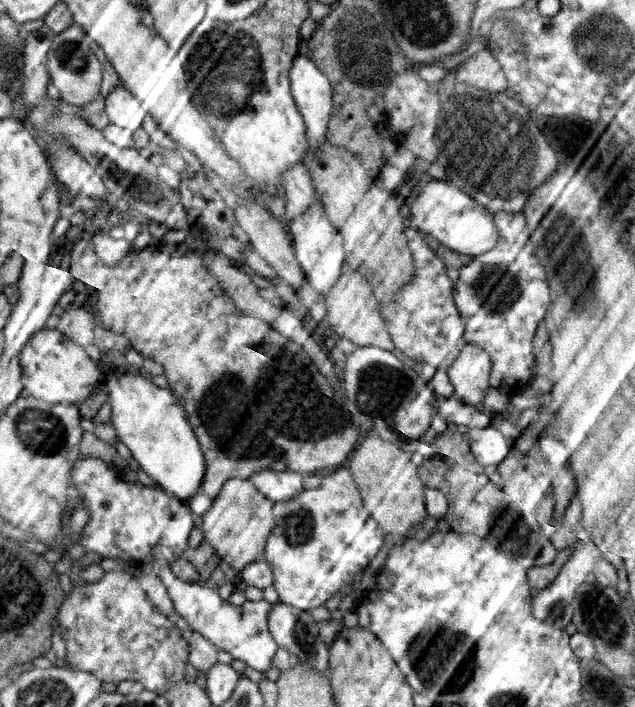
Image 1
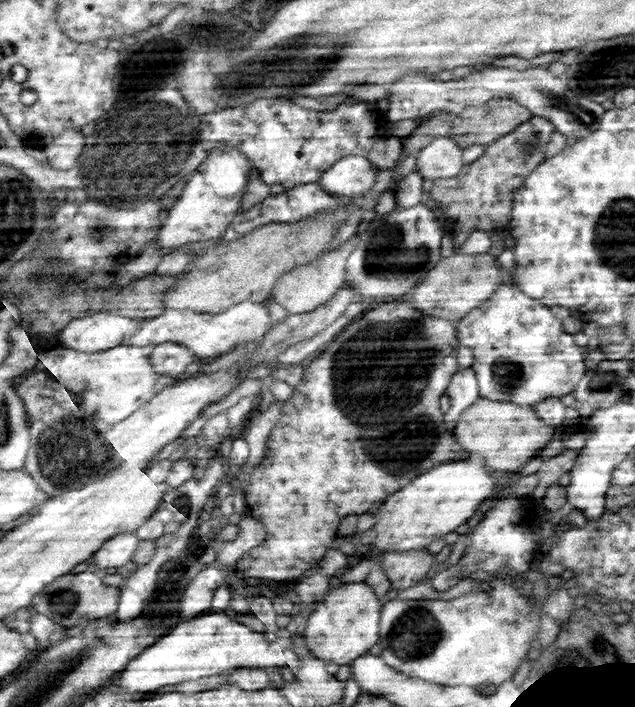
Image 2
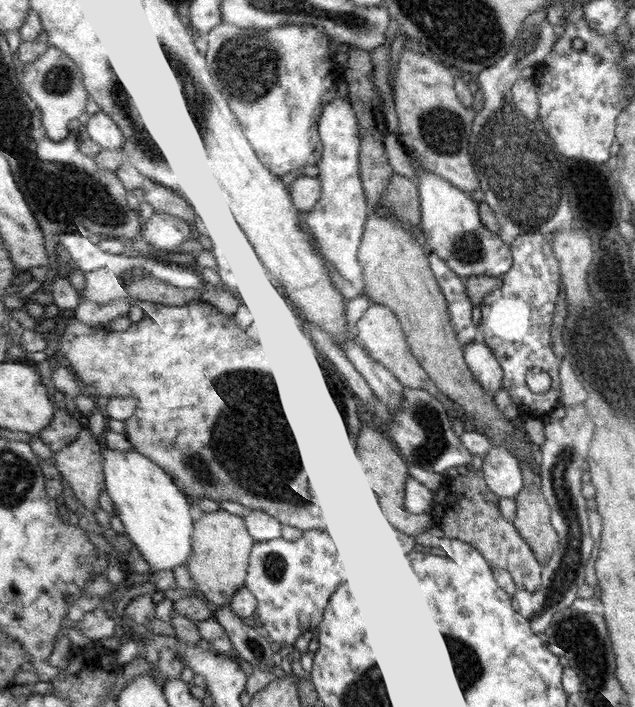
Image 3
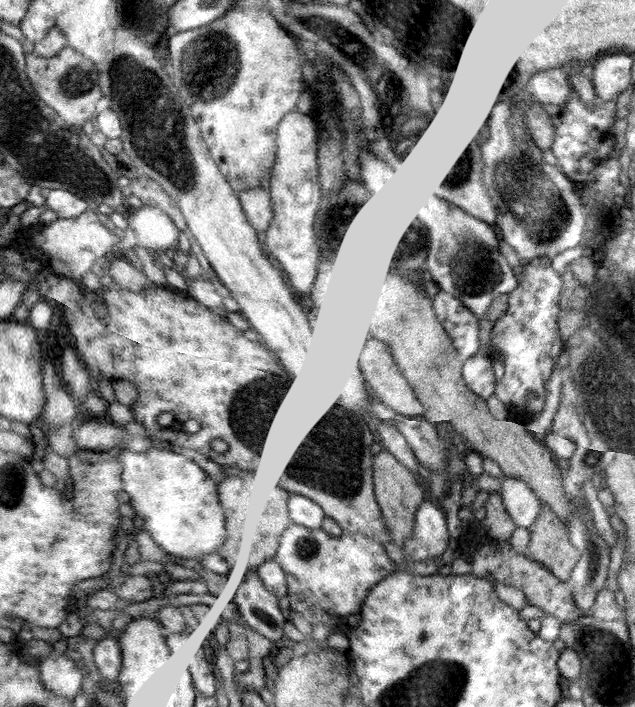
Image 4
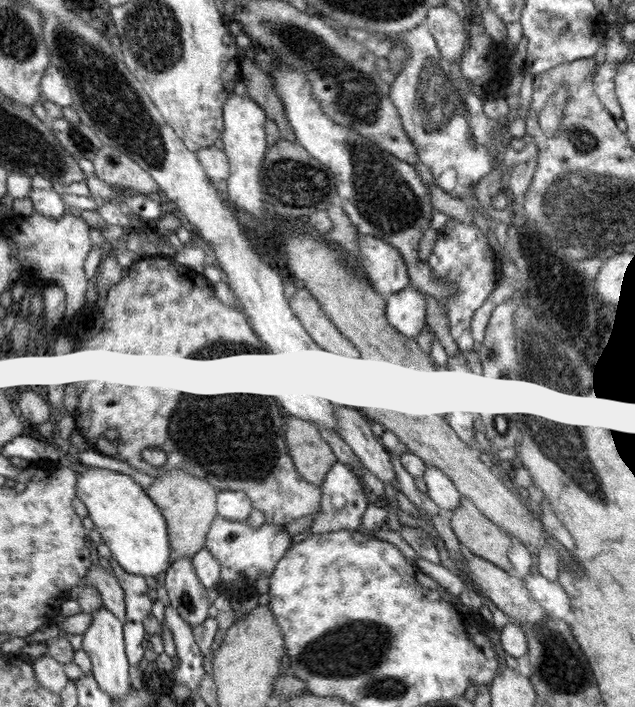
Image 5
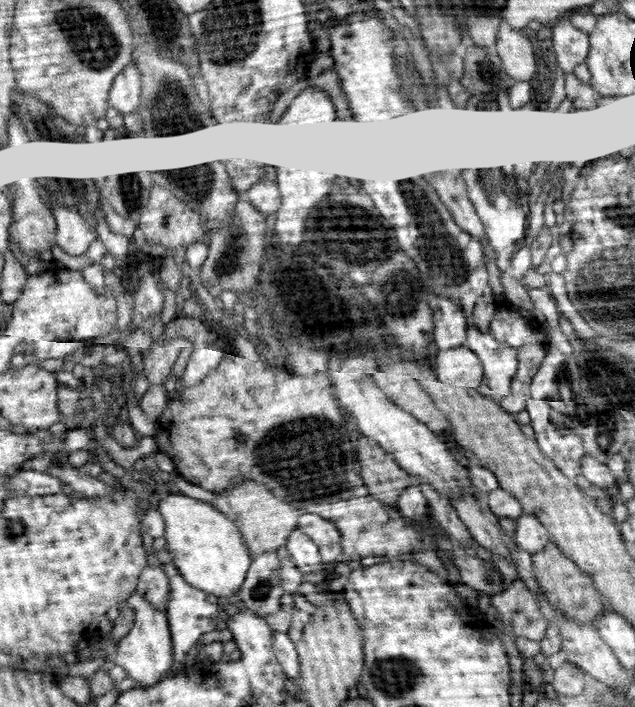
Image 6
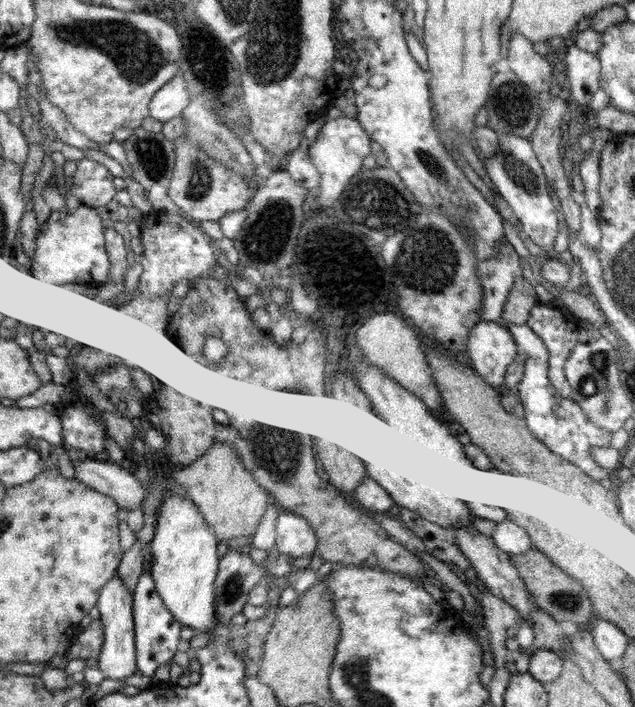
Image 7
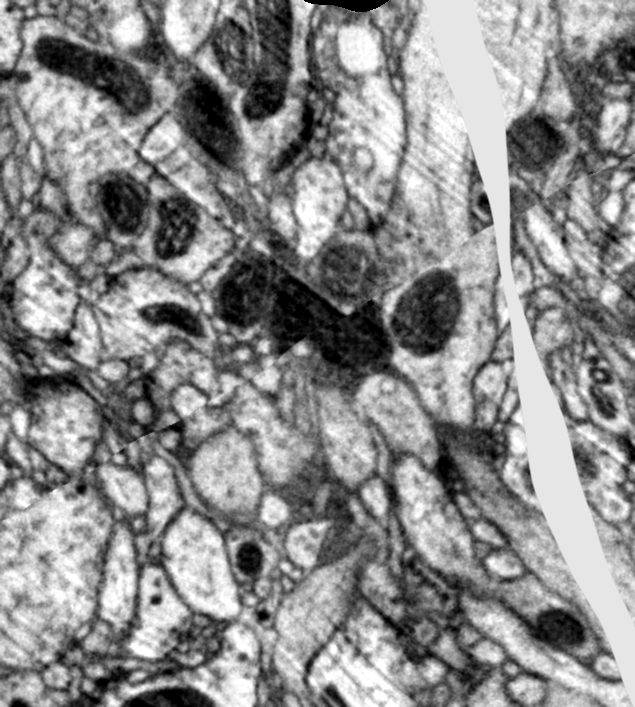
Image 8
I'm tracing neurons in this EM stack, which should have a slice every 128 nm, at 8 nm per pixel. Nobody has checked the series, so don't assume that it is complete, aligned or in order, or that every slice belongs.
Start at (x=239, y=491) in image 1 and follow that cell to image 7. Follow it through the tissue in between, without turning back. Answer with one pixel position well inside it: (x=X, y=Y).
(x=235, y=506)

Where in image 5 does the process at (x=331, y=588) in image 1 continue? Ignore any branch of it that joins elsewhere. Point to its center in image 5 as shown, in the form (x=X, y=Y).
(x=244, y=555)

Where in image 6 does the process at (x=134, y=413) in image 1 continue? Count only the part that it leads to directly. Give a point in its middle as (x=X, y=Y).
(x=205, y=547)

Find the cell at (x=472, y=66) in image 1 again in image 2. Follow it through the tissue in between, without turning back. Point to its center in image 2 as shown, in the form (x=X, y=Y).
(x=62, y=154)

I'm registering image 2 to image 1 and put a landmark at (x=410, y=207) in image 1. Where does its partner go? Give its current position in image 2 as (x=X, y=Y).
(x=203, y=235)

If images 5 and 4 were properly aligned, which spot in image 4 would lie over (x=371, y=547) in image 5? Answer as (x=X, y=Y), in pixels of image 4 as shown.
(x=446, y=589)

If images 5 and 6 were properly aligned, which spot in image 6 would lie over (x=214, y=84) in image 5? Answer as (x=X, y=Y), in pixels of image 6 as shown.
(x=287, y=78)

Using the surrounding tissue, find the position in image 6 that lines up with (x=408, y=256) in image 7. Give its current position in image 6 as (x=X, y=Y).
(x=377, y=291)

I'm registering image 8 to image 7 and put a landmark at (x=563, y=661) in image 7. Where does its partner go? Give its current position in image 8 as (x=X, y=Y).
(x=553, y=685)

